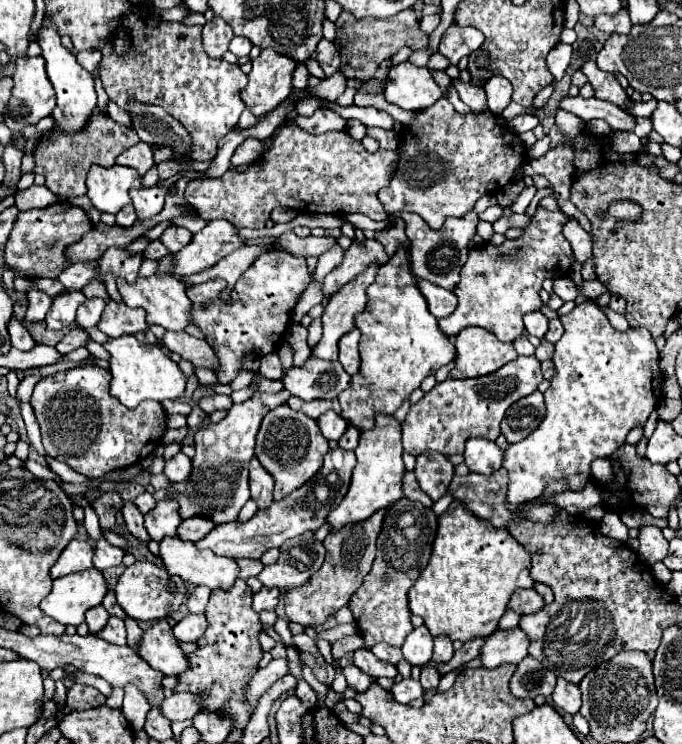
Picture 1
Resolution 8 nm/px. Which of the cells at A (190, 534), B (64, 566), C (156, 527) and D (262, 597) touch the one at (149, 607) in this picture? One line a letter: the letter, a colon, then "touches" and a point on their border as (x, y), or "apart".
A: apart
B: apart
C: apart
D: apart

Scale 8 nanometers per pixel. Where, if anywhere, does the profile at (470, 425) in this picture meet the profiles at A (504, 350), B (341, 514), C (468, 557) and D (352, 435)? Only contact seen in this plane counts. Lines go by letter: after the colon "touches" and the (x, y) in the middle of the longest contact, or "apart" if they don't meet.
A: touches (485, 374)
B: touches (401, 438)
C: apart
D: apart

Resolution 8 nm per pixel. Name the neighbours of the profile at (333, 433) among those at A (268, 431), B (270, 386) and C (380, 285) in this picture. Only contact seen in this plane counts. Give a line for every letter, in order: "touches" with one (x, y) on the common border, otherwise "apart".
A: touches (320, 430)
B: apart
C: touches (343, 419)

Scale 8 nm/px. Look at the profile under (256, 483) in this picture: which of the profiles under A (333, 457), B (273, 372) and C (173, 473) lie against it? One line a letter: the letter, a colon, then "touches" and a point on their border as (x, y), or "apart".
A: touches (267, 506)
B: apart
C: apart

